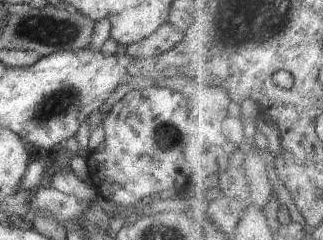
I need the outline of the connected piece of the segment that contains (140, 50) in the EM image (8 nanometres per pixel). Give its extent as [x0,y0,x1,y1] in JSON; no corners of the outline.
[126,22,184,59]

